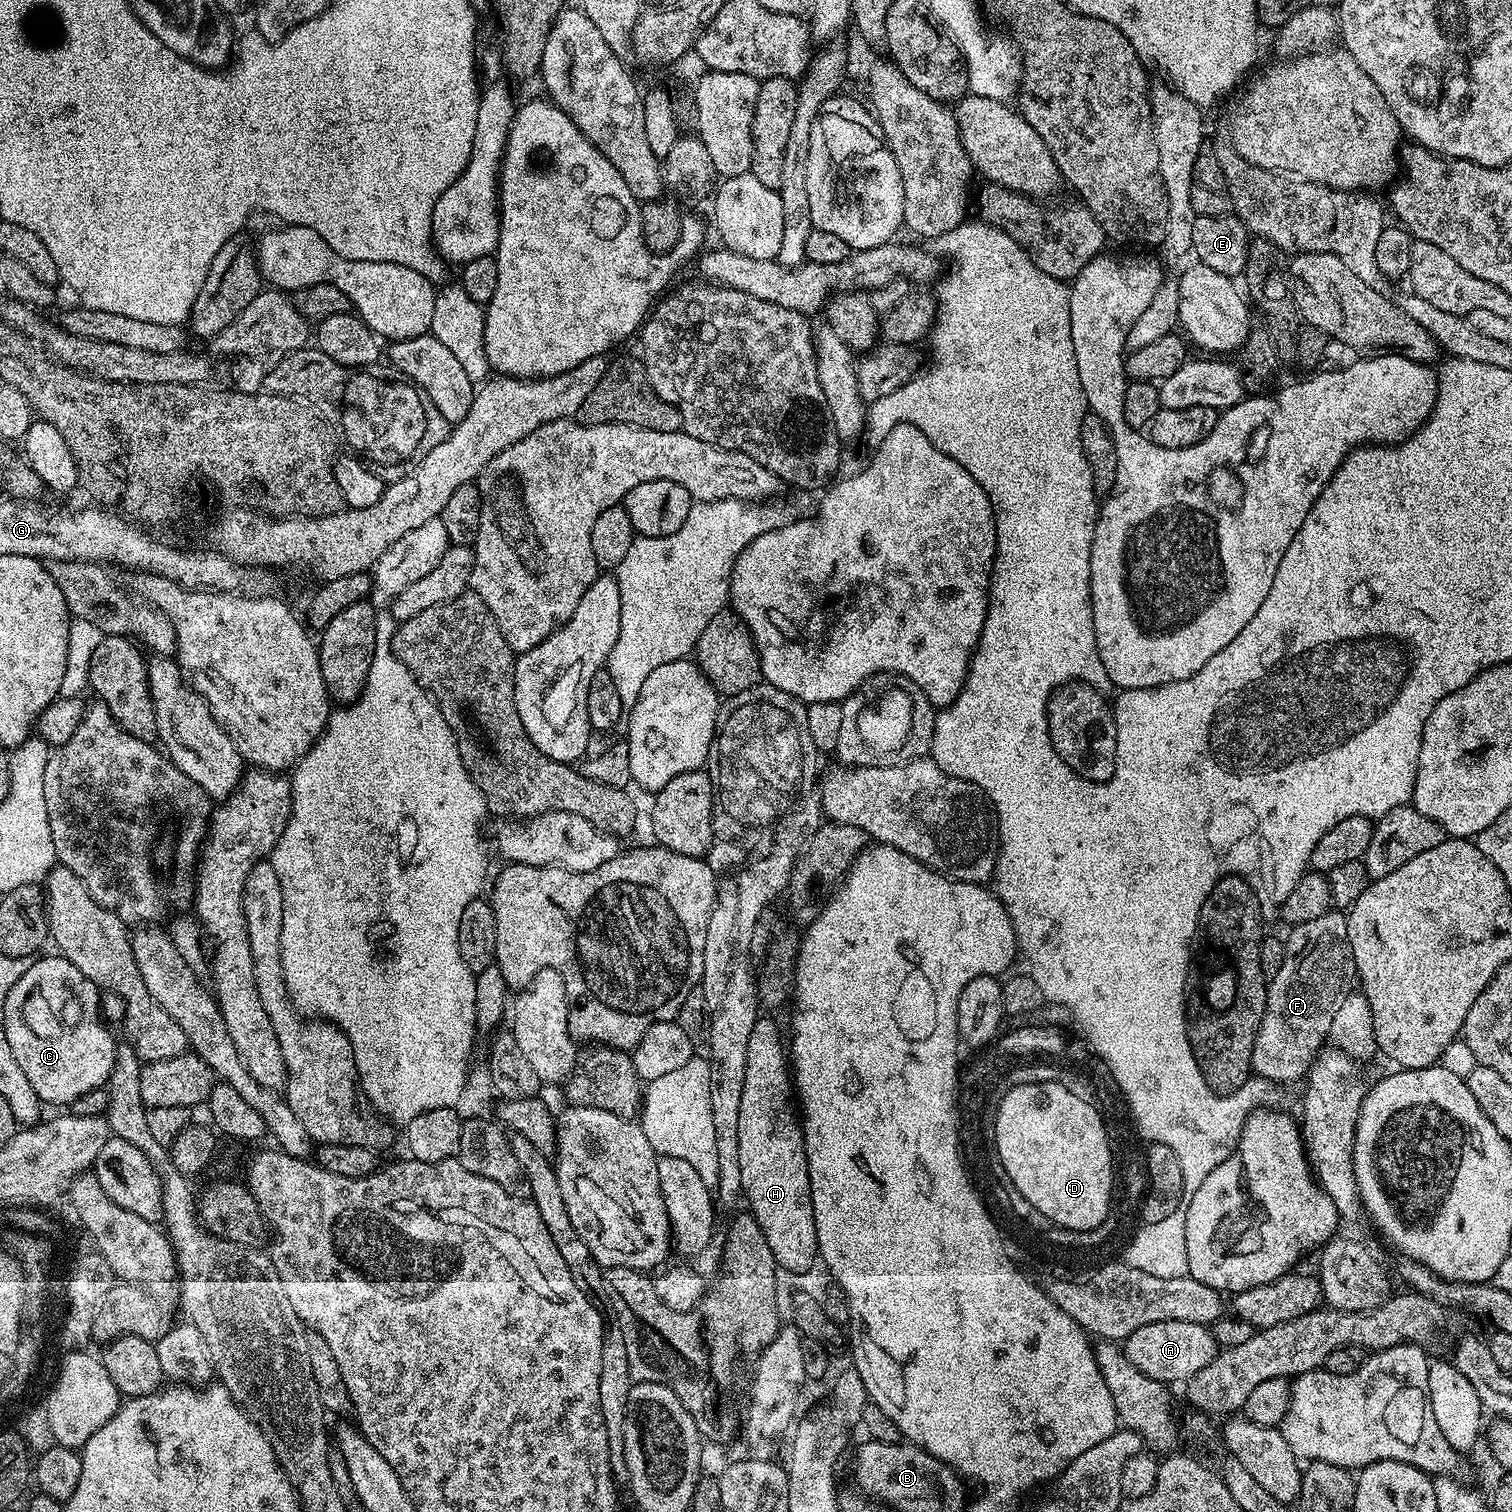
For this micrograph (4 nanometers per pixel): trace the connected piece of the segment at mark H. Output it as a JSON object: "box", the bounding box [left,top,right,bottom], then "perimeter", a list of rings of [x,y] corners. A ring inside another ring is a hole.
{"box":[738,1018,820,1272],"perimeter":[[[759,1018],[754,1022],[754,1030],[750,1033],[750,1042],[747,1043],[746,1078],[743,1083],[742,1098],[739,1103],[738,1117],[738,1163],[741,1171],[741,1190],[743,1199],[748,1199],[747,1211],[751,1212],[755,1224],[762,1226],[762,1234],[766,1234],[766,1243],[770,1245],[770,1251],[774,1253],[777,1269],[788,1272],[808,1272],[815,1264],[818,1264],[820,1251],[818,1250],[818,1234],[814,1230],[814,1210],[812,1209],[812,1191],[810,1190],[810,1174],[806,1162],[806,1146],[804,1145],[804,1129],[798,1108],[792,1105],[794,1100],[794,1076],[790,1071],[790,1056],[786,1051],[786,1040],[780,1037],[780,1028],[772,1020]]]}

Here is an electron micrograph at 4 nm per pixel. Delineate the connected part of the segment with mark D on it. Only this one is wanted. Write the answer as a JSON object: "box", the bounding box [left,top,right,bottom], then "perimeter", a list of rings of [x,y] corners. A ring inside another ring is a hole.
{"box":[996,1084,1109,1224],"perimeter":[[[1014,1084],[1004,1096],[1004,1101],[997,1103],[996,1123],[999,1125],[998,1158],[1008,1173],[1010,1182],[1019,1191],[1026,1193],[1034,1200],[1034,1210],[1045,1216],[1056,1216],[1060,1224],[1092,1224],[1096,1216],[1104,1216],[1104,1194],[1109,1190],[1108,1147],[1105,1144],[1104,1130],[1100,1120],[1096,1120],[1096,1112],[1088,1108],[1088,1104],[1072,1104],[1072,1096],[1064,1096],[1064,1088],[1051,1088],[1048,1084]]]}

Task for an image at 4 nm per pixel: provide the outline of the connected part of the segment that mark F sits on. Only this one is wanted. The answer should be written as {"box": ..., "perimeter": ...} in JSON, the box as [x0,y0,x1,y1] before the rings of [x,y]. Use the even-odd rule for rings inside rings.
{"box":[1251,910,1358,1082],"perimeter":[[[1329,910],[1313,921],[1293,925],[1289,932],[1291,933],[1286,936],[1284,943],[1282,967],[1268,983],[1267,1005],[1251,1056],[1253,1071],[1274,1082],[1301,1081],[1307,1075],[1317,1052],[1327,1041],[1335,1014],[1341,1012],[1358,978],[1352,947],[1349,944],[1348,919],[1341,911]]]}

